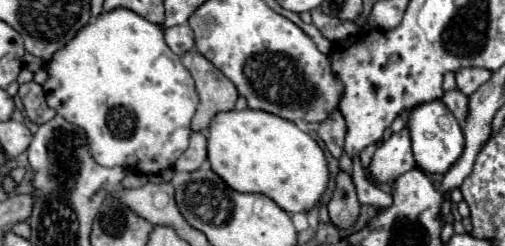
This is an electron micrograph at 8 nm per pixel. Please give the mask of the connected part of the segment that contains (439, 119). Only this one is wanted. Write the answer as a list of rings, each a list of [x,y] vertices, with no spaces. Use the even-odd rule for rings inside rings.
[[[440,99],[428,101],[428,103],[422,103],[422,105],[414,107],[410,117],[408,117],[406,127],[408,127],[410,139],[412,139],[414,159],[416,159],[418,167],[426,173],[446,173],[464,149],[462,127],[458,125],[452,111]]]

